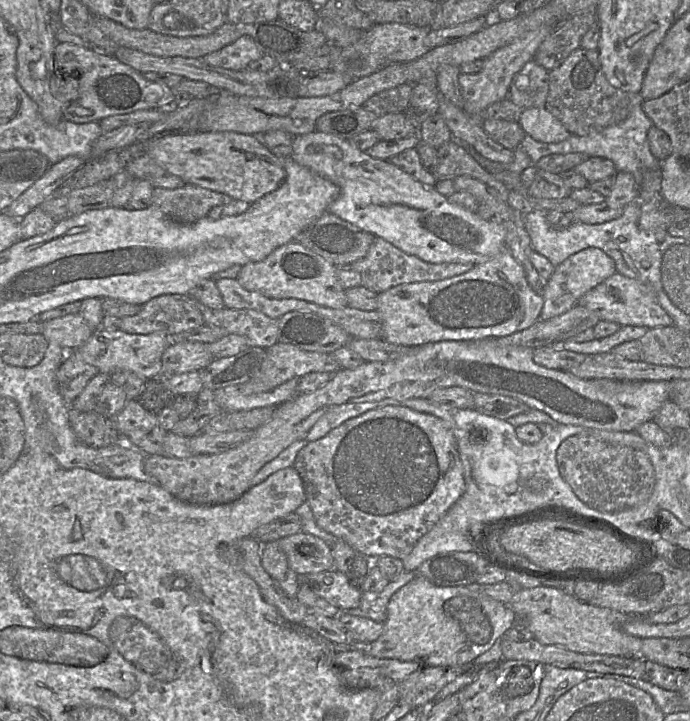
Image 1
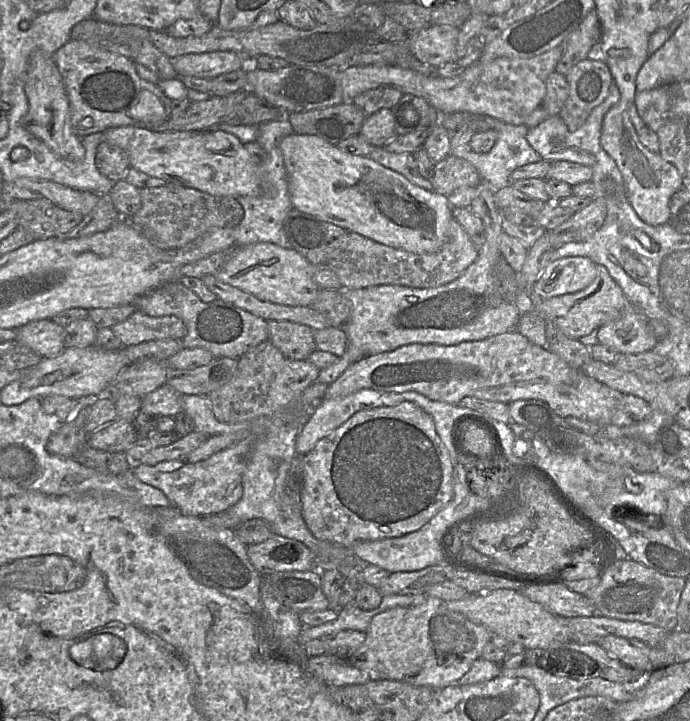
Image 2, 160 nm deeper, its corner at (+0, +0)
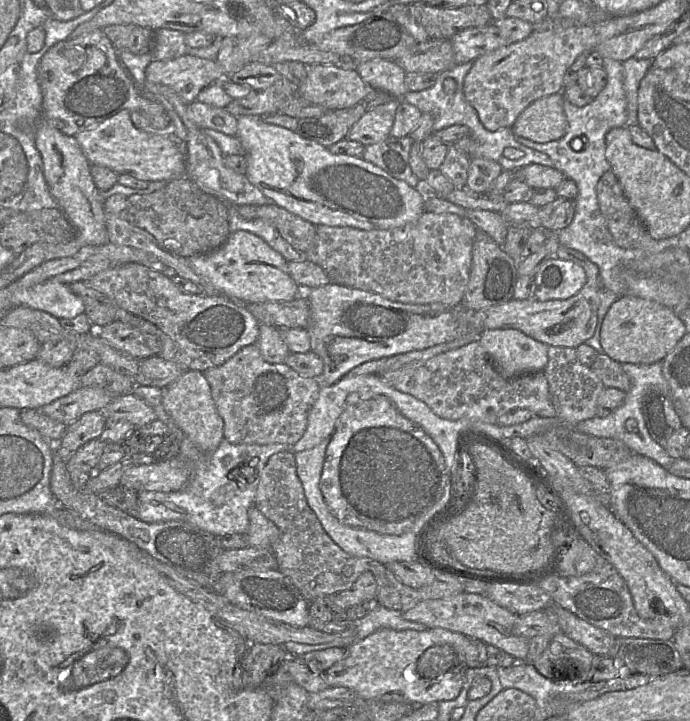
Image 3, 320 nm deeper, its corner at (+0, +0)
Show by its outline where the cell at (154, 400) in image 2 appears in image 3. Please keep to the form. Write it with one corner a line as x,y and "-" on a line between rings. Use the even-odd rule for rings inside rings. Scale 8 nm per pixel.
134,394
116,397
101,412
106,419
124,419
136,428
157,419
154,409

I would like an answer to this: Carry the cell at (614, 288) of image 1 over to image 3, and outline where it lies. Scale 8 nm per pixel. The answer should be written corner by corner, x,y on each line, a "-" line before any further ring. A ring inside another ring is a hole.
558,247
555,258
569,260
580,265
586,272
584,287
574,296
564,300
539,301
511,299
505,303
484,308
470,314
470,322
477,329
477,335
488,329
517,329
548,346
577,348
590,339
595,331
600,304
600,271
596,264
584,254
568,247

